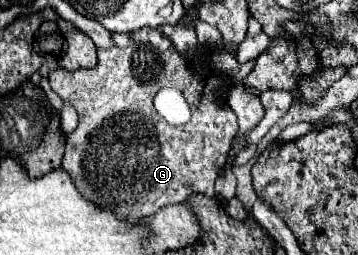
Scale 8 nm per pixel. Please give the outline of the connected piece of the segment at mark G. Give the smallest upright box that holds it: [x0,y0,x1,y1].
[48,28,236,220]

